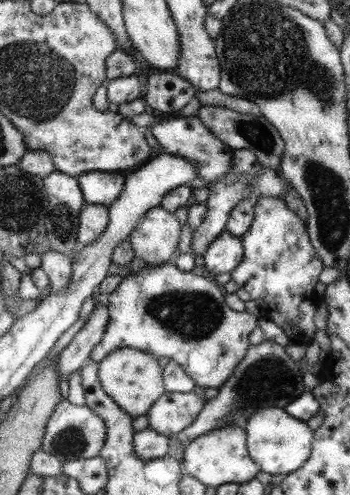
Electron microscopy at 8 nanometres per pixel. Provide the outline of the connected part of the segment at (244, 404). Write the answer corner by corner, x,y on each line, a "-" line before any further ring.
264,340
247,350
243,360
232,369
230,376
217,389
216,396
206,400
195,420
174,436
181,446
185,447
200,434
223,426
237,426
243,429
255,410
267,406
283,409
306,390
297,363
286,355
284,348
279,344

